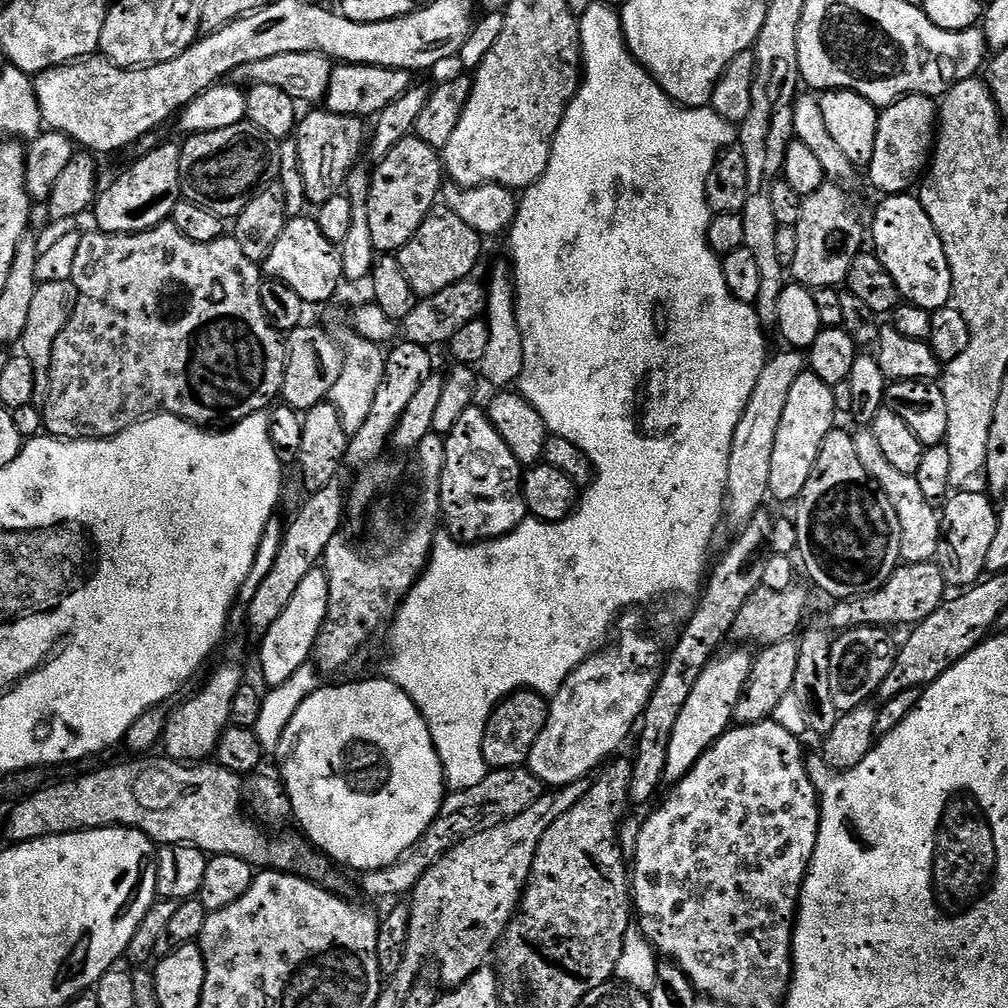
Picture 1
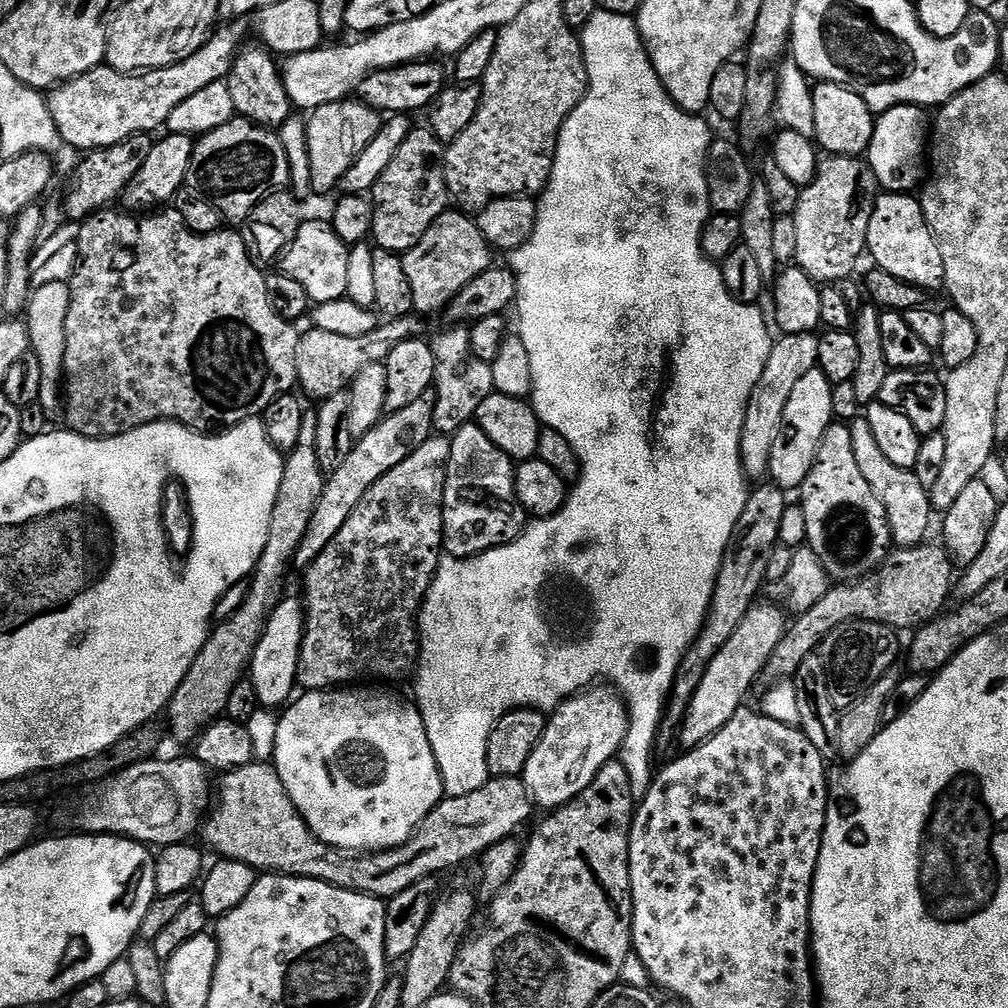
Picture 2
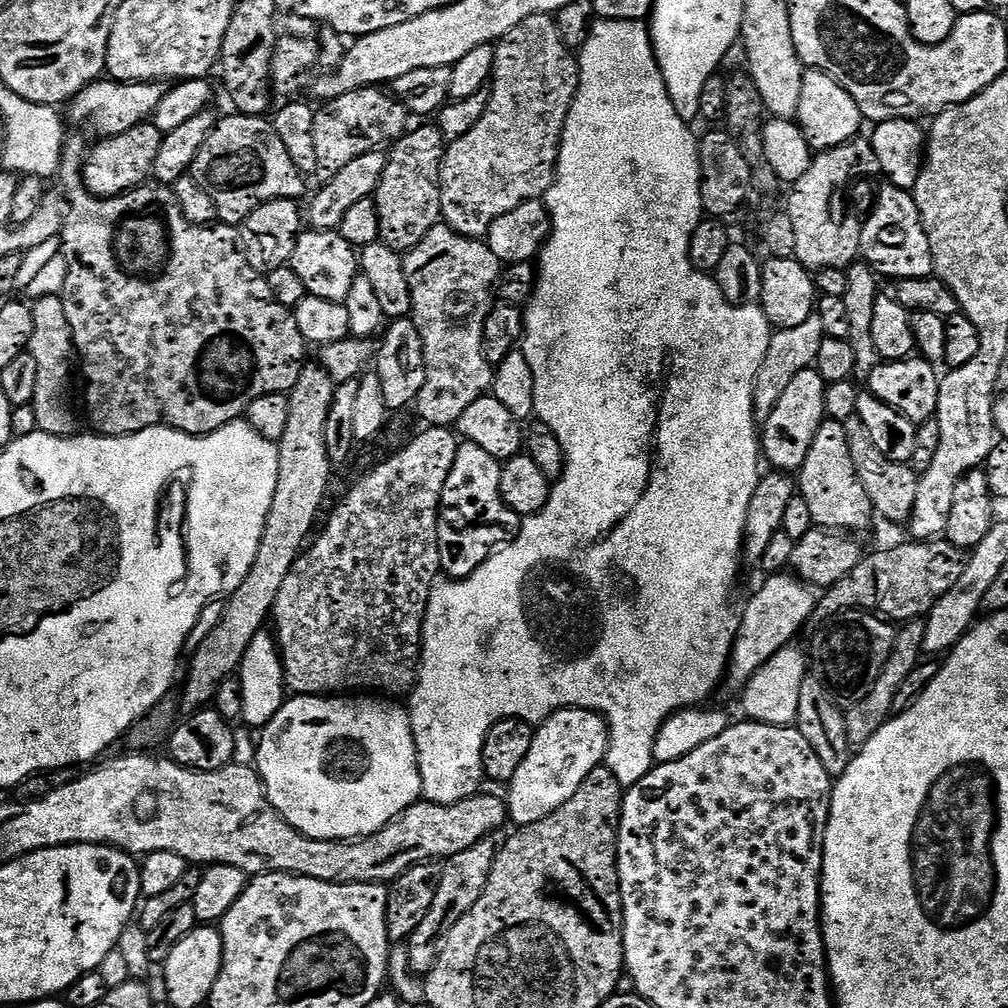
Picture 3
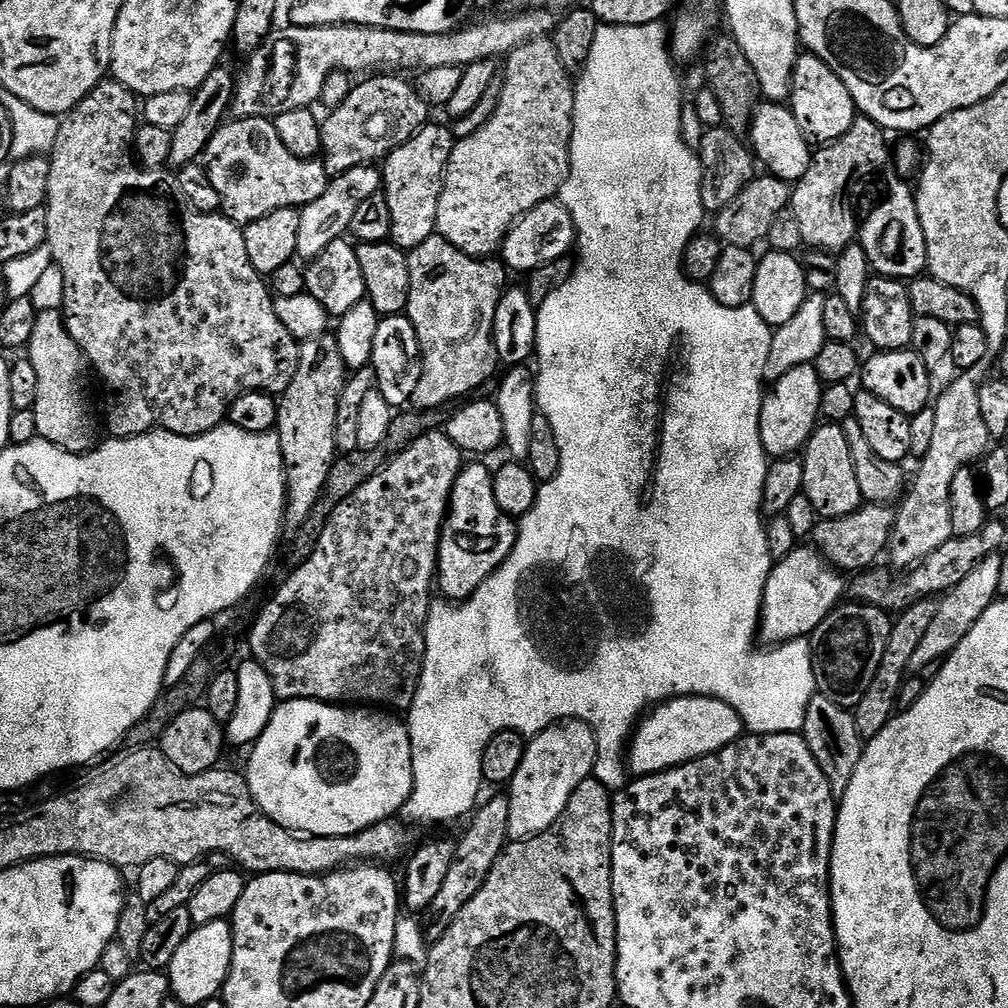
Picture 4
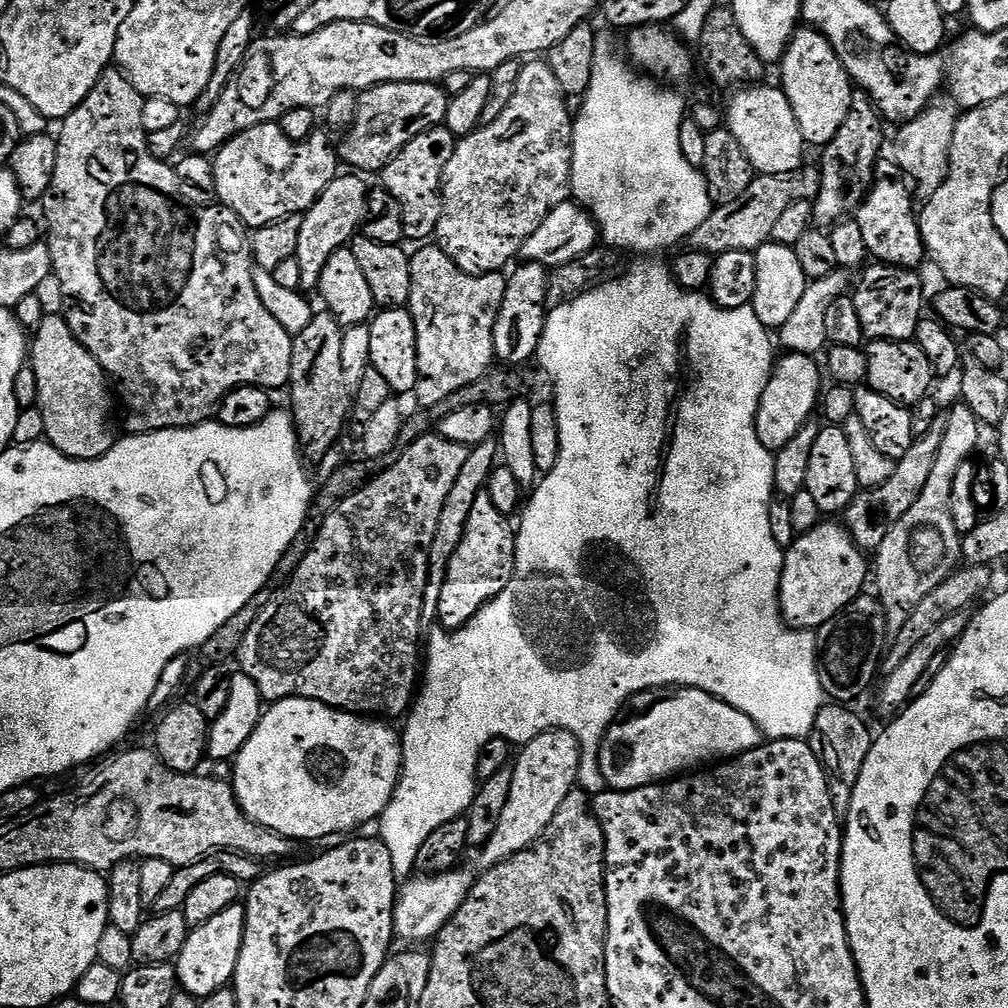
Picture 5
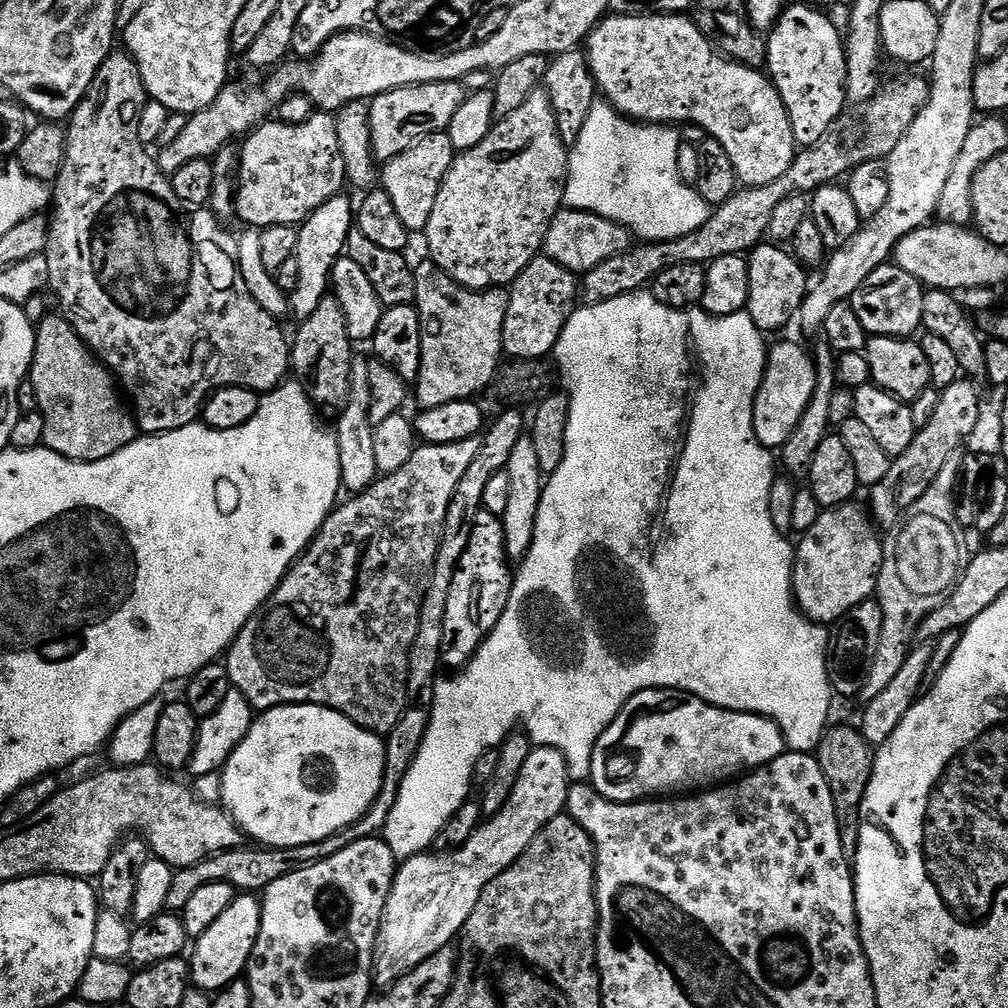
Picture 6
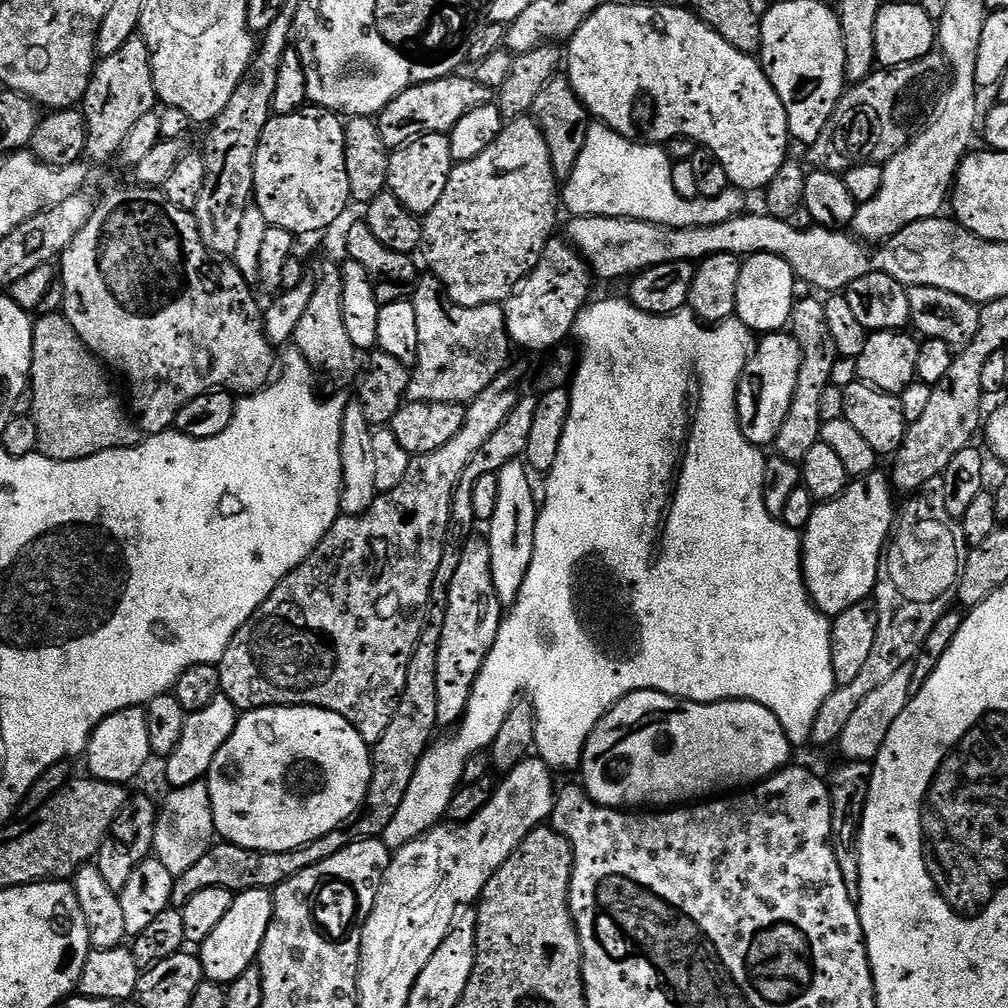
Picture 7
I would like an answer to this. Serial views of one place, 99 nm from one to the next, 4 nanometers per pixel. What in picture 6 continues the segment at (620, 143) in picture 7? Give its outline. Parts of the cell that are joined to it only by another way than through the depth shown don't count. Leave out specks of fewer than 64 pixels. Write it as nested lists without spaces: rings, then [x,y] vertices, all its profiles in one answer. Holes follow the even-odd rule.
[[[598,100],[590,110],[590,116],[586,118],[586,124],[582,126],[582,132],[579,134],[576,142],[570,150],[568,161],[568,176],[564,183],[564,199],[567,207],[572,210],[598,213],[616,224],[623,225],[628,231],[635,234],[637,239],[651,242],[654,240],[673,240],[674,237],[682,237],[700,229],[711,216],[712,208],[705,202],[695,187],[685,180],[682,180],[678,174],[677,152],[680,149],[682,138],[678,136],[679,132],[675,127],[669,125],[655,125],[649,122],[636,123],[628,117],[621,115],[611,104],[604,100]]]

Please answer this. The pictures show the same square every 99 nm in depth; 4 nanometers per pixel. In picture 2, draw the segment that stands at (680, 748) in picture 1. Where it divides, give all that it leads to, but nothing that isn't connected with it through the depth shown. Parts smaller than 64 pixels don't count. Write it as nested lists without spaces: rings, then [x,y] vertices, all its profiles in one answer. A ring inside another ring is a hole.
[[[757,603],[748,611],[746,618],[738,622],[738,630],[730,634],[730,642],[726,642],[726,646],[718,650],[714,662],[710,662],[706,678],[702,678],[702,686],[698,686],[678,733],[681,749],[691,750],[705,744],[714,733],[722,730],[722,726],[726,726],[726,722],[730,722],[730,718],[740,711],[740,699],[751,690],[756,676],[758,680],[763,673],[770,654],[774,654],[774,646],[778,646],[786,631],[785,613],[775,603],[767,603]]]

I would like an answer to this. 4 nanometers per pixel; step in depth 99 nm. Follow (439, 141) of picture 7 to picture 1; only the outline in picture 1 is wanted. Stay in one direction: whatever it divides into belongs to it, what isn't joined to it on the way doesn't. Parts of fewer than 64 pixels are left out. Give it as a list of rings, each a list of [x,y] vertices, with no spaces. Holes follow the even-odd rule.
[[[415,134],[402,138],[402,142],[398,142],[398,146],[394,146],[394,150],[390,150],[390,154],[386,154],[386,158],[382,158],[375,165],[376,169],[371,169],[370,179],[368,182],[368,217],[370,218],[370,238],[374,242],[377,253],[380,254],[396,254],[399,253],[402,246],[406,246],[406,242],[410,242],[410,238],[414,238],[414,234],[418,234],[418,226],[422,226],[422,222],[426,222],[426,218],[432,213],[432,209],[437,207],[439,198],[442,196],[442,185],[446,180],[444,170],[444,161],[441,153],[437,149],[430,147],[426,142],[422,142],[422,138],[418,138]]]

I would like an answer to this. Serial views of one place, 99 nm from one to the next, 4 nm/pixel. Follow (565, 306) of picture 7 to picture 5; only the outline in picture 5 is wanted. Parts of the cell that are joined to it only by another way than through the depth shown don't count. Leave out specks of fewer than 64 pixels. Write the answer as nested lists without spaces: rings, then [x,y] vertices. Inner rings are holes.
[[[527,262],[513,267],[507,277],[508,285],[502,298],[502,306],[498,310],[498,318],[494,322],[495,359],[504,366],[521,366],[528,359],[535,357],[540,351],[540,339],[548,321],[549,310],[546,306],[547,282],[549,269],[540,264]]]

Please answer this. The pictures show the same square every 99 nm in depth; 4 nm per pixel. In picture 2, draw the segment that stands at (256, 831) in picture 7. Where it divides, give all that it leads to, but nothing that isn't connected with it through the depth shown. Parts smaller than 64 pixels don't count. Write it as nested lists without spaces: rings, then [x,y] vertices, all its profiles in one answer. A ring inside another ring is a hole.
[[[344,686],[339,690],[308,690],[297,695],[283,709],[283,714],[277,722],[277,736],[274,742],[271,763],[274,765],[278,778],[286,790],[292,805],[300,812],[300,816],[308,823],[308,829],[319,838],[322,843],[338,848],[345,854],[367,854],[369,852],[384,852],[387,848],[396,848],[412,836],[412,832],[427,818],[430,810],[440,805],[445,799],[444,783],[436,765],[434,752],[424,730],[424,723],[420,709],[415,703],[399,700],[392,692],[387,692],[384,686]]]

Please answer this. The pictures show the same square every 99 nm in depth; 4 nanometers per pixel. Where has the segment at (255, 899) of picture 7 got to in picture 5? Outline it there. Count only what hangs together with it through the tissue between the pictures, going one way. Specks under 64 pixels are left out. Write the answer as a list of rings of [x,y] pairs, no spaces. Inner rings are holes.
[[[231,904],[222,914],[210,918],[202,926],[191,929],[186,938],[186,946],[182,946],[176,965],[176,979],[183,991],[203,998],[214,994],[220,988],[227,988],[233,983],[238,966],[238,954],[242,950],[244,937],[244,904]]]

